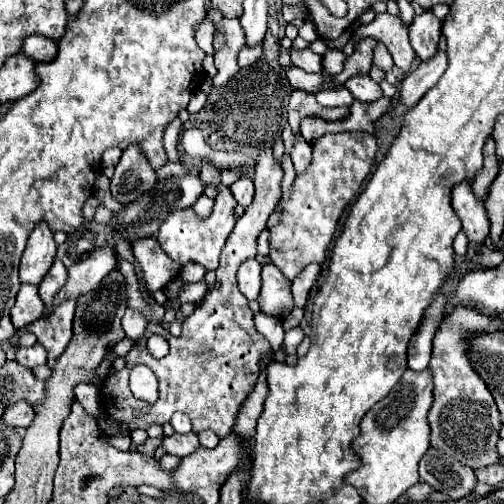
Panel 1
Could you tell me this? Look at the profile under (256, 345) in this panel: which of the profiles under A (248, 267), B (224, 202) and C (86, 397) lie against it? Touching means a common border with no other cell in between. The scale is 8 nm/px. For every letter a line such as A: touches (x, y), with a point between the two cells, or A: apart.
A: touches (237, 281)
B: touches (224, 244)
C: touches (100, 401)

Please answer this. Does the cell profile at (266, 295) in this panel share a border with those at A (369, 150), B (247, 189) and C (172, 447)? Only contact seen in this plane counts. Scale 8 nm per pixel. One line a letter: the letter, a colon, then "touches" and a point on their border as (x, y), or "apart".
A: touches (280, 271)
B: apart
C: apart

